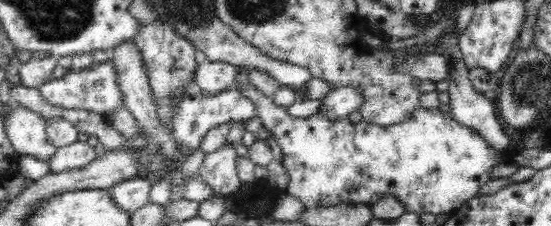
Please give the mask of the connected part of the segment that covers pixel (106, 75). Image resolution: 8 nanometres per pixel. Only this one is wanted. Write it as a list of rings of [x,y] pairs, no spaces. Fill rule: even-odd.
[[[112,59],[93,62],[89,67],[81,70],[67,68],[65,74],[56,81],[46,82],[40,91],[51,105],[65,109],[83,109],[108,119],[108,116],[124,107],[123,94],[119,88],[119,74]]]

